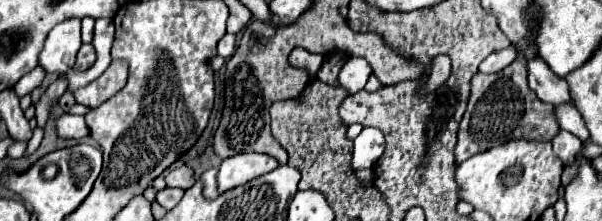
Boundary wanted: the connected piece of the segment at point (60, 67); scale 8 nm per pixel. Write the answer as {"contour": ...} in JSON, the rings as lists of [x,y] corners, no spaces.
{"contour":[[[71,17],[61,21],[47,35],[39,65],[47,73],[73,73],[75,55],[81,47],[81,19]]]}

